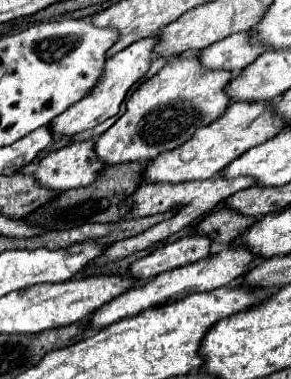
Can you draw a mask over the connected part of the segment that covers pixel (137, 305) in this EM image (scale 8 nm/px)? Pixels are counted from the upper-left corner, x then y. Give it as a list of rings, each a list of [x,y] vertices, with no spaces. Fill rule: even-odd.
[[[228,247],[224,251],[220,251],[216,257],[212,259],[202,259],[202,261],[196,261],[196,263],[190,263],[186,267],[178,267],[174,271],[166,271],[162,275],[156,275],[154,279],[146,281],[146,283],[140,283],[140,287],[132,287],[128,289],[126,293],[114,297],[112,301],[104,303],[98,311],[94,311],[88,319],[86,319],[86,325],[90,325],[92,329],[102,329],[106,325],[112,325],[120,319],[128,319],[128,317],[134,317],[138,315],[140,311],[144,309],[150,309],[150,307],[158,307],[158,305],[166,305],[166,303],[174,303],[174,301],[180,301],[192,293],[200,293],[200,291],[214,291],[218,287],[224,287],[224,285],[232,285],[234,283],[234,277],[238,277],[238,273],[244,273],[250,263],[254,261],[254,257],[250,253],[246,253],[244,247]]]

